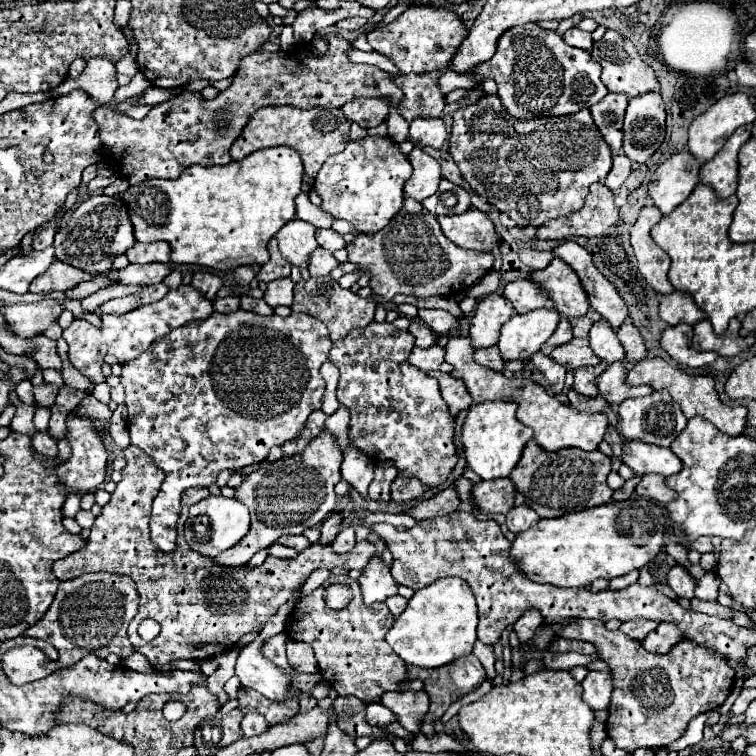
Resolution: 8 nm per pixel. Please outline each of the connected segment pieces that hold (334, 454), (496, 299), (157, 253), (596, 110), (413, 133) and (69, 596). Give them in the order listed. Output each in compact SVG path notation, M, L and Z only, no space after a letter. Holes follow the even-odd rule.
M322 431L314 437L308 447L292 455L292 471L254 471L238 487L236 499L240 499L252 513L252 527L248 537L240 539L232 549L216 555L216 565L222 567L244 567L254 553L270 547L282 535L302 535L306 529L316 527L336 509L334 487L340 481L340 463L342 449L336 443L336 437L330 431ZM282 515L302 515L298 521L290 521Z
M490 293L478 301L474 317L470 321L472 347L492 347L498 343L500 327L514 317L514 305L500 293Z
M136 243L126 251L130 263L170 263L170 245L162 243Z
M608 93L600 103L590 107L594 123L600 129L612 153L618 153L622 149L622 121L624 121L626 105L628 105L628 97Z
M418 117L416 121L410 123L408 139L416 145L422 145L422 147L442 149L446 139L448 139L448 131L446 131L442 119L422 119L422 117Z
M84 573L72 581L62 581L48 613L22 635L42 639L60 653L58 669L76 665L86 655L106 659L110 653L130 657L134 653L126 629L138 613L138 591L130 577L116 573Z

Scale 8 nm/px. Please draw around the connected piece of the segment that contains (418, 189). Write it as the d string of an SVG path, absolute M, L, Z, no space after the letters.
M414 147L410 153L410 163L414 167L414 173L410 181L404 187L404 197L412 197L418 203L422 203L426 197L434 195L440 183L440 165L434 157L426 155L420 147Z

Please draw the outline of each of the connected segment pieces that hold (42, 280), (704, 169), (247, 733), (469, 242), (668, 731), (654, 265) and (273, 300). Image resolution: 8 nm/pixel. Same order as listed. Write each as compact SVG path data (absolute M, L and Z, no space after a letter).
M54 261L54 265L50 265L50 269L44 275L38 275L30 283L30 291L42 295L48 295L52 291L68 291L72 289L72 285L78 285L80 281L88 281L88 279L92 279L90 273L84 273L68 263Z
M750 125L738 127L724 147L700 167L700 183L710 185L722 199L734 195L738 187L738 151L750 139Z
M248 713L242 719L242 733L244 737L256 737L260 733L264 733L264 729L268 729L264 717L260 713Z
M470 207L462 215L438 217L444 235L458 247L472 251L492 251L498 243L492 221L478 209Z
M580 621L558 631L568 639L590 641L598 647L598 655L612 669L614 687L608 707L608 737L616 747L634 751L638 747L658 749L674 743L684 735L692 717L718 709L732 691L734 669L718 653L712 653L692 641L680 641L666 655L648 653L639 641L619 630L608 631L604 621Z
M646 205L638 221L630 231L630 243L638 259L638 271L648 281L648 285L658 293L672 293L674 287L668 281L670 257L652 241L650 229L662 219L662 213L654 205Z
M276 279L272 283L268 283L268 289L264 291L264 301L270 307L278 307L278 305L292 305L292 287L294 283L290 279Z

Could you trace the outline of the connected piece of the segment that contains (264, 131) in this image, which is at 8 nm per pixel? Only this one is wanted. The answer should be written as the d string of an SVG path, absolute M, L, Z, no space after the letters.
M266 107L266 109L258 109L248 125L242 129L240 137L232 143L230 155L234 161L244 159L246 155L258 151L258 149L266 149L266 147L276 147L276 145L288 145L294 147L304 163L304 173L308 177L316 177L316 173L320 171L322 163L334 155L340 153L346 145L346 141L350 131L350 121L344 117L344 113L340 109L324 109L324 107L312 107L312 109L296 109L296 107Z

